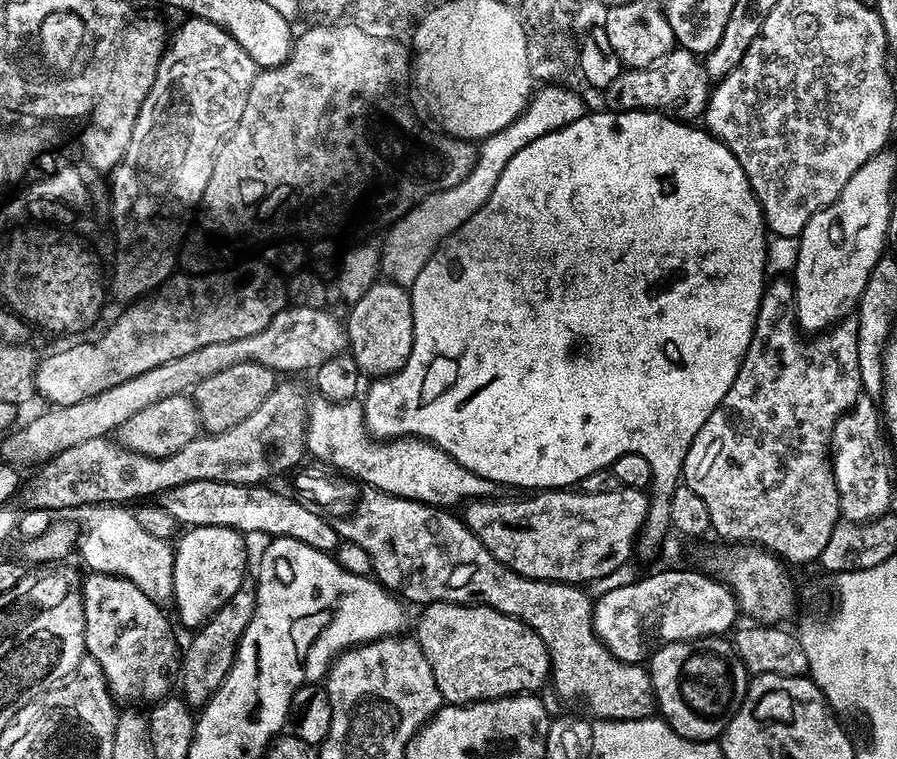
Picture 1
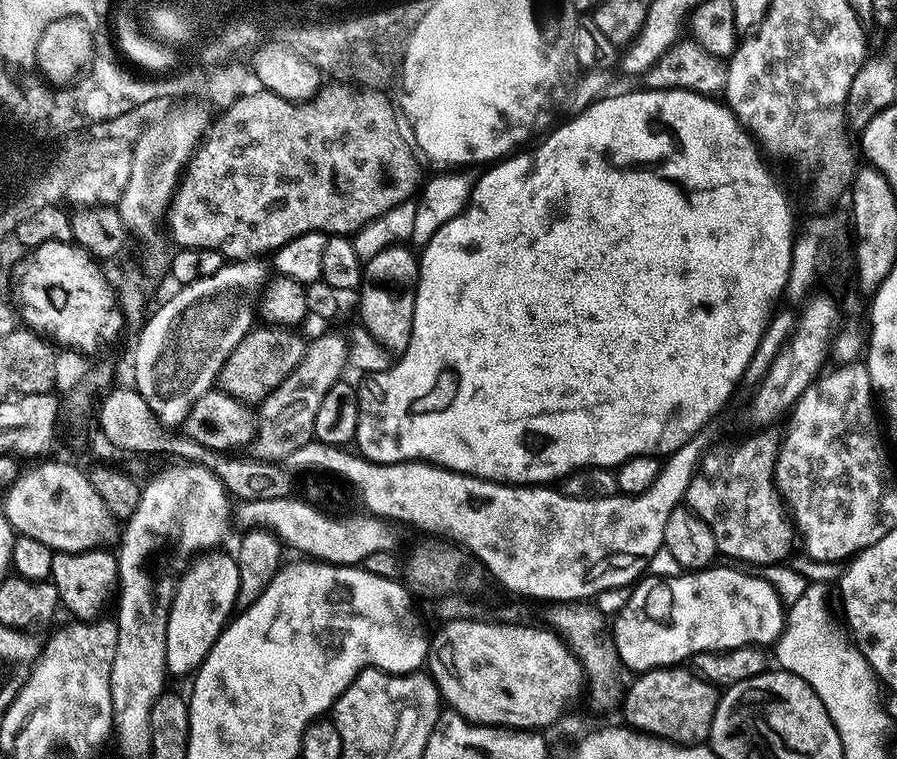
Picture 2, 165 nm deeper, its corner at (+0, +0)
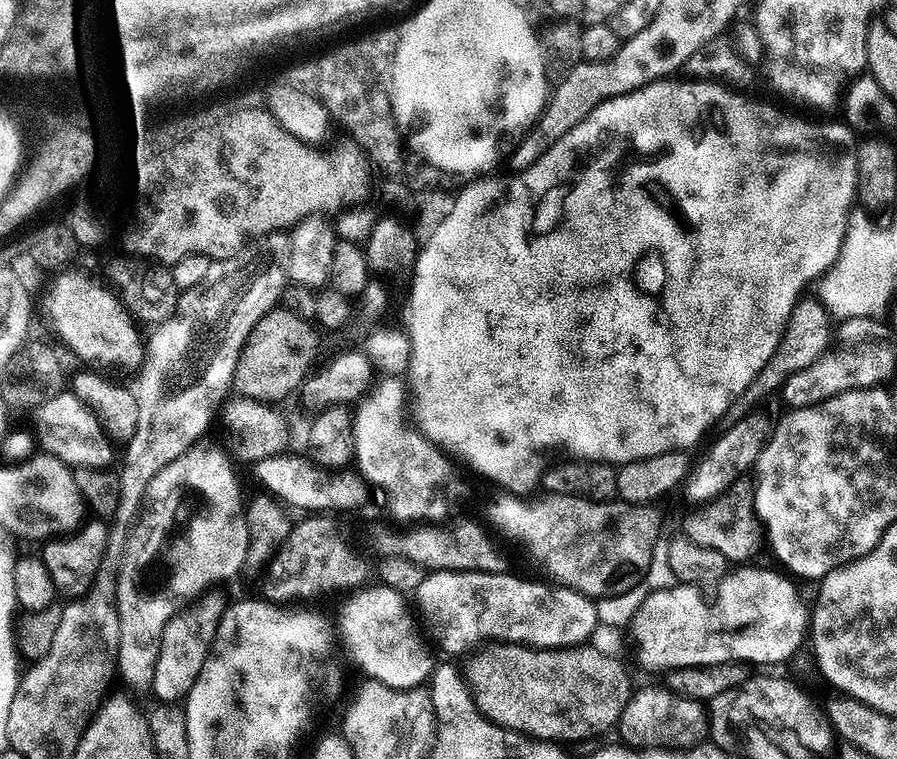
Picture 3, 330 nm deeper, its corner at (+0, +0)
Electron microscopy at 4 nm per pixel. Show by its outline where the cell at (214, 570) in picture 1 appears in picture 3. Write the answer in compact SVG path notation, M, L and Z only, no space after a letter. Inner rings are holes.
M209 590L168 623L162 634L160 653L154 666L154 678L150 689L151 695L157 696L157 701L183 701L194 682L198 682L198 674L202 674L202 666L212 651L212 643L216 640L216 632L220 619L224 616L225 607L226 599L224 600L220 590Z

